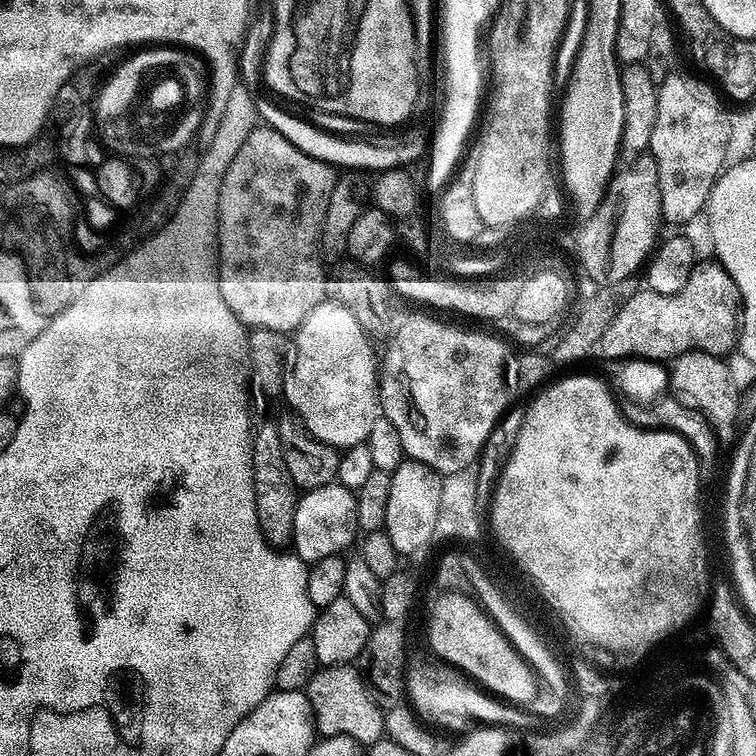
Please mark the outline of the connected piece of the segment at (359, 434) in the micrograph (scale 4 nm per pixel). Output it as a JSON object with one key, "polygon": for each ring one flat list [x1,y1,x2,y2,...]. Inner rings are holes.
{"polygon":[[325,298,321,300,318,306,314,306,314,310,310,310,310,314,306,314,306,318,300,323,300,327,294,333,294,351,291,353,290,367,284,377,282,396,283,399,288,399,289,406,293,408,289,409,298,417,300,423,304,425,304,429,314,438,326,442,331,448,343,450,355,444,365,443,370,434,370,426,374,426,374,418,381,415,380,389,378,387,378,352,372,349,371,343,373,344,373,341,358,322,358,318,354,318,354,314,350,314,350,310,346,310,344,304,332,298]]}

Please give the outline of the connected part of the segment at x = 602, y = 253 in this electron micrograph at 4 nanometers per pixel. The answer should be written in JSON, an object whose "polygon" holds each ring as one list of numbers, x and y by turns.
{"polygon":[[651,154,639,156,633,164,621,167,608,182,604,201,581,231,580,248,584,258,579,267,588,271,596,286,605,286,635,277,647,265,661,235,658,166]]}

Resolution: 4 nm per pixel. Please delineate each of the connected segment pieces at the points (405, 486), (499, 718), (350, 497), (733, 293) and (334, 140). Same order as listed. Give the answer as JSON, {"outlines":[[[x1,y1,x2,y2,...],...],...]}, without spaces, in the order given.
{"outlines":[[[407,458,398,466,398,470,391,473,390,498,386,505,383,531,387,532,397,554,416,552,419,548,426,547,431,542,432,535,438,532,443,479,441,473,435,472,430,466]],[[409,667,405,673,405,691,409,703,421,719,426,720,426,718,446,718,452,716,454,718,478,720,476,721,477,723,488,726,499,726,516,730,518,728,528,728,524,730,530,732,539,729,538,724,542,720,537,714,506,703,490,695,487,691,471,683,468,684,462,682,452,682,450,684,434,682,424,678,423,672,418,668]],[[335,482,309,488,301,495,294,510,291,547,295,555,309,566,318,563,322,558,341,555,345,551,343,548,350,547,352,539,358,536,357,522,356,493]],[[701,259,678,294,639,290,625,299,603,331,599,355,623,362,629,358,671,362,684,352,705,352,724,358,738,344,738,293,728,272,715,259]],[[262,94,256,96,256,115,267,127,273,128,286,142,298,146,311,156,318,152,320,160,335,166,337,169,343,168,376,168,375,170,387,170,390,168,404,168,412,166,420,155,422,157,429,151,430,124,427,119,407,124,397,125,396,135,400,138,400,144,376,144,377,133,366,134,365,127,354,127,350,130,343,127,339,132,328,132,319,125,313,123,311,119,303,120,300,116,295,116,292,112,287,112,284,108,279,108,275,104,275,99,267,100]]]}

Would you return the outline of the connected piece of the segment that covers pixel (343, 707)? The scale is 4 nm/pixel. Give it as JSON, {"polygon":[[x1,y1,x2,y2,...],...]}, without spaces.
{"polygon":[[330,664,312,675,306,695,312,711,312,722,321,737,345,736,361,746,384,736,384,712,370,698,360,677,359,667,352,664]]}

